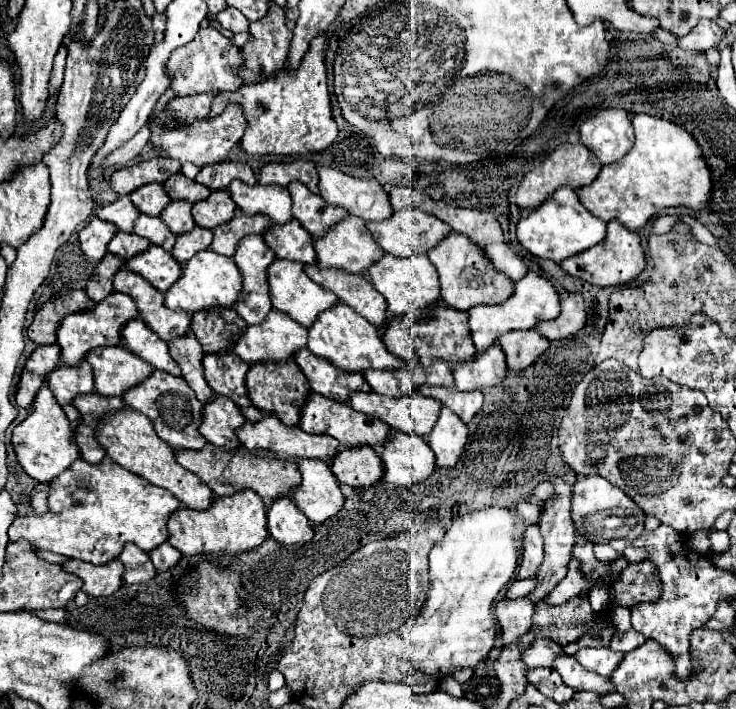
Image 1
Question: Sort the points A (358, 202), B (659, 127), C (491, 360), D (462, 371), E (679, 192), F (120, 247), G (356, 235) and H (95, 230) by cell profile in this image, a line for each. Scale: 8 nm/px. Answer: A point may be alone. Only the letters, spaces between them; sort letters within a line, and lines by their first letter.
A
B E
C D
F
G
H

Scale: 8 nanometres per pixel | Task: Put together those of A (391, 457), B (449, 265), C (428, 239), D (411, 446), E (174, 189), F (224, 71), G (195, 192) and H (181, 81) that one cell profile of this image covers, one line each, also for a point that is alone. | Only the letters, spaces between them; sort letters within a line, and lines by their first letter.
A D
B
C
E G
F H

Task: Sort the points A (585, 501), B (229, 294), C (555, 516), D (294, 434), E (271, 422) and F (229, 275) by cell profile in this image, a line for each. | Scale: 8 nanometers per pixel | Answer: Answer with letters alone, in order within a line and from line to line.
A
B F
C
D E

